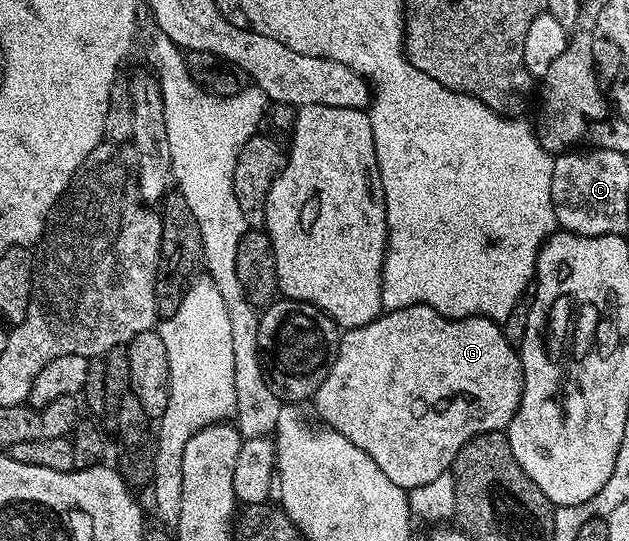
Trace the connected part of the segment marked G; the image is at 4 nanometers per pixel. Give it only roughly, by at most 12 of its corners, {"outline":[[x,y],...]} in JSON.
{"outline":[[388,310],[312,405],[401,490],[505,431],[522,359],[490,318]]}

